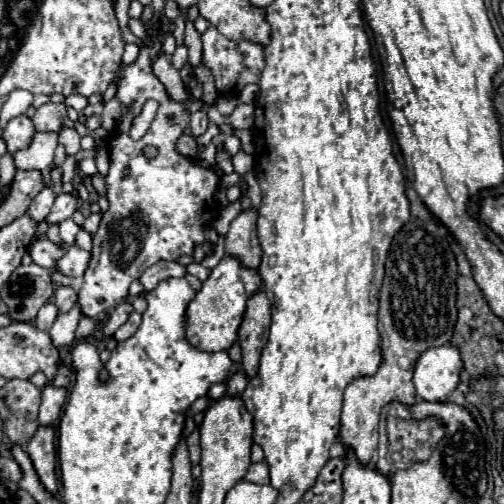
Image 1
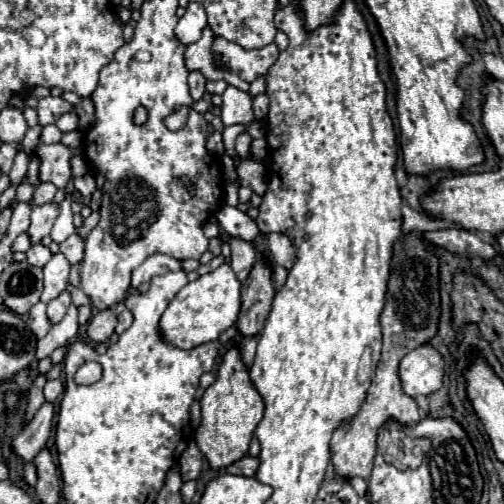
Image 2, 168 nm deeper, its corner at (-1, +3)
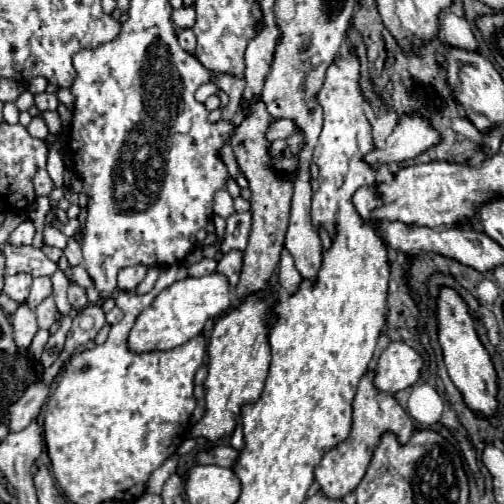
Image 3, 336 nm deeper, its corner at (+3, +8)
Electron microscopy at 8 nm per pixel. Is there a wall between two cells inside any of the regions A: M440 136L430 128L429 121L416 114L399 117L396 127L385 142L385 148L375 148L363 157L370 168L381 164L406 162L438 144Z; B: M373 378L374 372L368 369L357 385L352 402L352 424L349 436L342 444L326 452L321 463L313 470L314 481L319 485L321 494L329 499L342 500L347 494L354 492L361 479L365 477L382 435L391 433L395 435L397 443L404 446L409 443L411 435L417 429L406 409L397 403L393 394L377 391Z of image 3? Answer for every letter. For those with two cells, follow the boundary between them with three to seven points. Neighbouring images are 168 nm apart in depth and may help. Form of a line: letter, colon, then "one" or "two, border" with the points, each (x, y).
A: one
B: one

